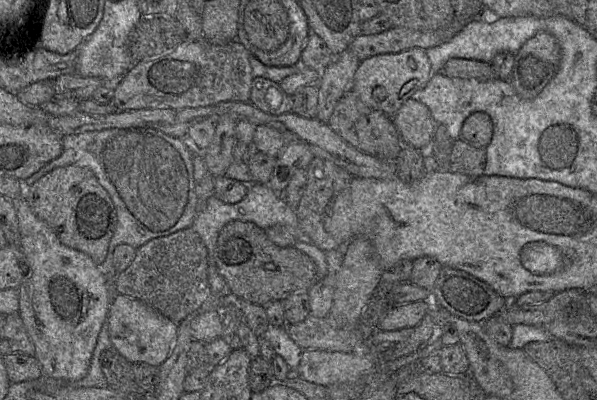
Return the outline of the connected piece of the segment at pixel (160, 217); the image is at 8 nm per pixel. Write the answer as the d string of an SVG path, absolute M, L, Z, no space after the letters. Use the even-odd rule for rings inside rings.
M140 127L110 128L67 135L62 137L62 145L63 151L58 158L43 166L24 181L30 186L55 168L75 165L91 170L100 185L107 191L114 203L117 221L107 256L99 267L110 288L112 301L115 296L113 285L119 274L113 262L113 252L117 245L128 244L137 250L152 239L168 236L191 227L199 211L199 200L194 182L194 154L190 149L189 142L184 138L172 137L153 128Z

